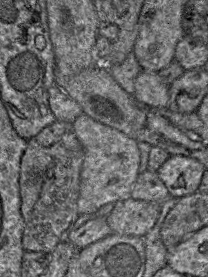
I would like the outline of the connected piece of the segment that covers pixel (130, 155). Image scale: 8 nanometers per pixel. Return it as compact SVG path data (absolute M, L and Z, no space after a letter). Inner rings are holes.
M81 114L74 120L70 131L75 134L84 151L77 201L79 215L95 213L103 205L116 203L119 200L128 198L140 169L138 142L114 128L95 121L85 114Z

